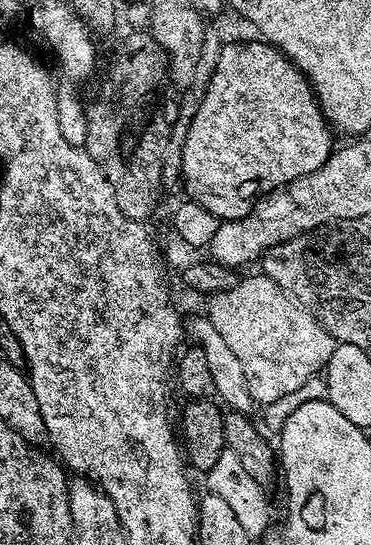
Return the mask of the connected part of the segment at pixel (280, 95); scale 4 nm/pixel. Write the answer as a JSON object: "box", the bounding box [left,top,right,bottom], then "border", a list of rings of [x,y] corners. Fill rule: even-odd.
{"box":[180,39,334,221],"border":[[[263,39],[255,40],[236,41],[233,45],[228,45],[228,43],[221,44],[218,67],[214,67],[214,75],[210,79],[210,87],[198,107],[198,115],[194,115],[190,127],[183,130],[182,133],[184,139],[184,145],[180,149],[180,154],[182,155],[182,163],[180,164],[182,189],[188,192],[185,194],[191,200],[201,204],[202,207],[218,217],[220,221],[242,219],[256,206],[257,199],[263,197],[266,193],[273,193],[274,190],[281,189],[283,185],[290,183],[294,179],[302,179],[306,175],[318,171],[318,167],[322,167],[322,163],[326,163],[328,156],[334,152],[334,144],[332,145],[333,130],[328,122],[325,121],[324,113],[320,110],[320,105],[316,101],[315,95],[312,94],[312,84],[305,79],[304,72],[287,55],[281,53],[273,45],[268,44],[267,41]]]}

